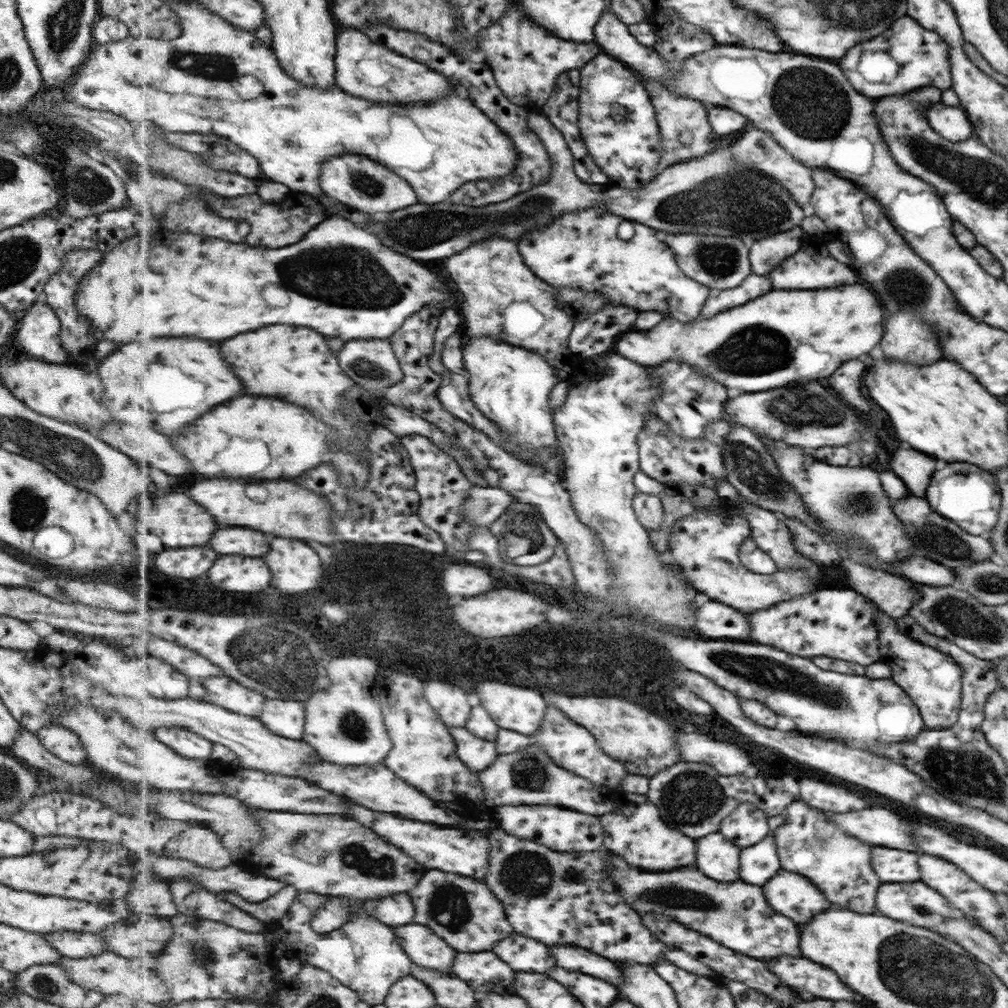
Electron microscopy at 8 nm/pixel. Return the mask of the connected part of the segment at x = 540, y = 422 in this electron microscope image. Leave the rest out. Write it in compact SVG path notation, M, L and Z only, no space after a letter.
M476 336L466 338L464 347L464 363L469 373L470 392L477 409L490 418L503 432L512 446L522 448L546 448L548 454L561 451L558 442L557 428L553 422L553 409L550 406L550 396L556 384L563 381L557 376L557 368L551 366L540 354L525 348L492 338L492 336Z

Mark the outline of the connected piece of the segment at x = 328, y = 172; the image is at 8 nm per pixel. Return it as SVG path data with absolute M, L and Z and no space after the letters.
M363 154L333 156L331 160L323 164L320 185L326 196L343 203L348 208L357 209L370 215L389 214L419 203L415 188L411 186L410 181Z

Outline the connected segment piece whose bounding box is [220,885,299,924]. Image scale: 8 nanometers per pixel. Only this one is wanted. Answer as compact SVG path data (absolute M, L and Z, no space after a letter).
M291 885L281 889L279 894L265 899L263 902L249 902L235 892L224 891L220 894L222 899L231 902L237 908L249 912L262 923L271 923L271 921L280 921L289 912L291 906L298 897L298 890Z

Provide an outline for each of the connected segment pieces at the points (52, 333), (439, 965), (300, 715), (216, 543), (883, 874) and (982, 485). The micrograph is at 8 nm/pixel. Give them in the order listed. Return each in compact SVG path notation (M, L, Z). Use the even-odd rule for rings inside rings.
M43 295L19 317L15 332L16 342L35 359L53 364L71 364L60 343L60 322Z
M413 923L394 926L394 931L414 964L450 974L457 950L431 928Z
M266 698L265 712L261 718L271 732L291 740L302 740L306 732L306 706L295 700Z
M219 528L215 538L211 538L211 544L219 554L243 554L255 558L271 550L267 534L249 528Z
M879 848L871 852L871 865L875 864L875 876L879 882L915 882L919 881L917 854L893 848Z
M943 468L941 474L939 470L935 470L933 476L930 476L923 497L929 502L932 510L947 517L947 520L958 525L963 532L973 536L986 535L994 527L998 520L998 508L1001 506L1001 493L997 481L994 476L983 470L953 474L949 474L947 468Z

